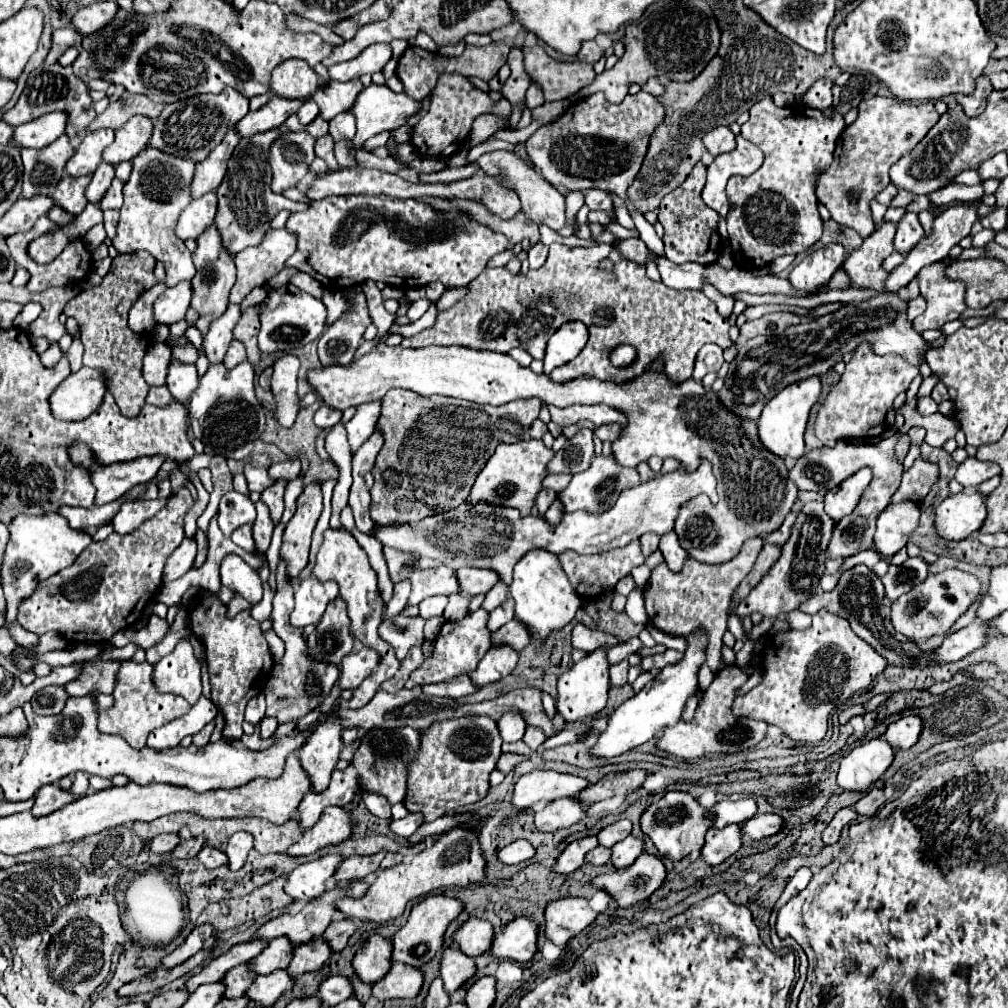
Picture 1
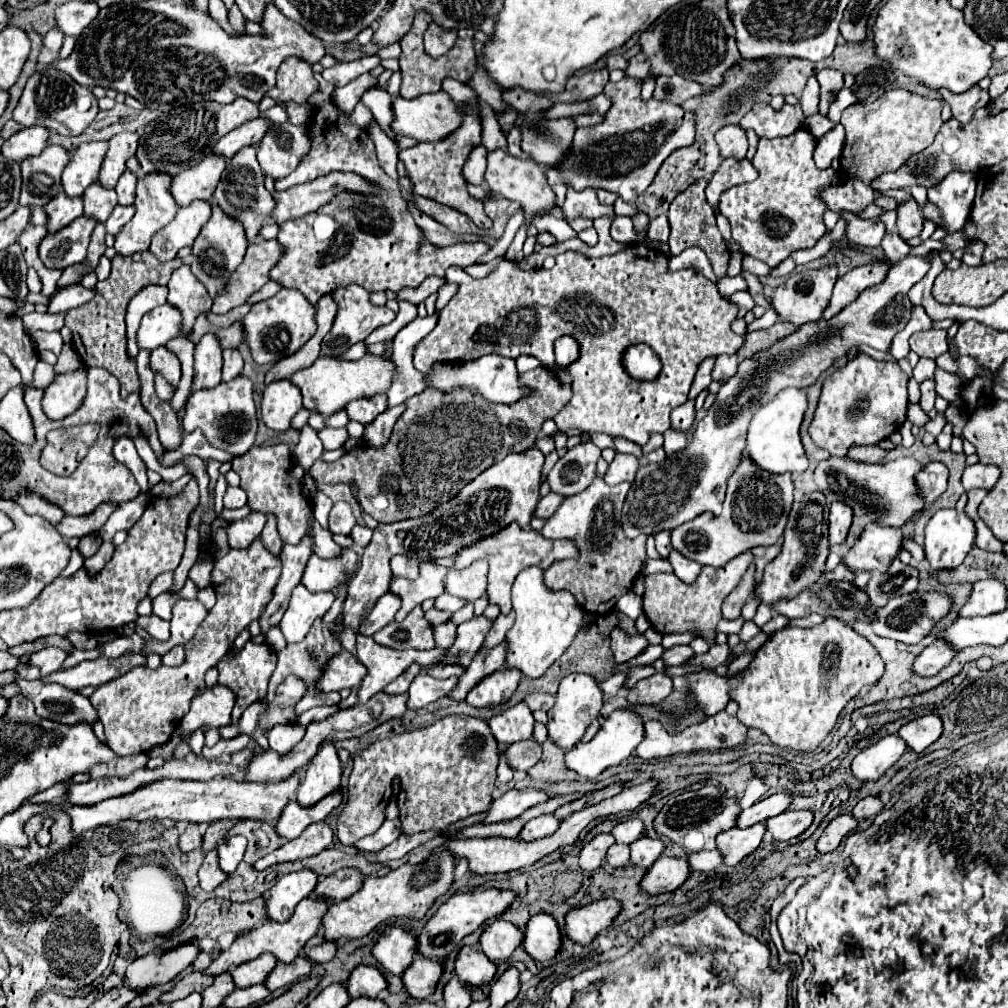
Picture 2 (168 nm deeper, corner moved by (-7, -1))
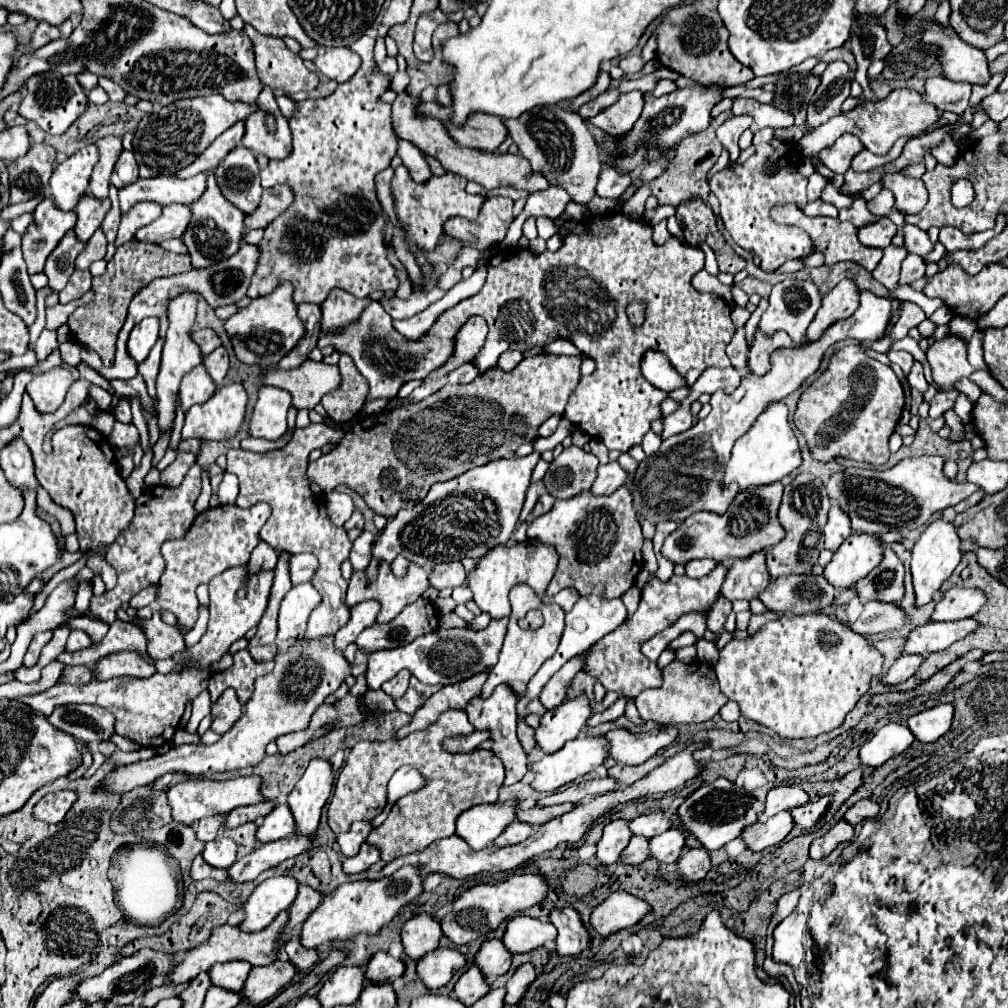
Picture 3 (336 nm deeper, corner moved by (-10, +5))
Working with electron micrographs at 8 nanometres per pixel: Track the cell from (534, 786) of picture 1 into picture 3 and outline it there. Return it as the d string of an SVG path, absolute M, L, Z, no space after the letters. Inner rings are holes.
M516 798L474 806L468 812L462 812L456 820L456 834L460 834L472 850L488 848L516 818L516 808Z

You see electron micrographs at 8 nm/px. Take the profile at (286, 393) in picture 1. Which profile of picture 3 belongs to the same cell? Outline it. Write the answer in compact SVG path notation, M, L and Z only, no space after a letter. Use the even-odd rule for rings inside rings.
M262 386L250 420L250 434L268 440L282 438L288 430L286 414L290 406L292 396L286 390L276 386Z

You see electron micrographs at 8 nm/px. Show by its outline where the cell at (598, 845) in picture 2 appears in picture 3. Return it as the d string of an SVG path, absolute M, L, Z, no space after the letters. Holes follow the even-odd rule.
M612 820L604 826L604 834L600 838L600 842L596 844L596 858L602 864L614 864L620 858L620 852L624 850L624 846L628 844L632 832L628 830L628 822L626 820Z

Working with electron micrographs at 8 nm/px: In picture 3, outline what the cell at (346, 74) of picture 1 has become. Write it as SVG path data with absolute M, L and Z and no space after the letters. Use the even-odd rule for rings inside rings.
M328 48L314 60L316 68L336 82L346 82L348 78L352 78L354 72L360 68L360 62L360 56L354 54L350 48Z

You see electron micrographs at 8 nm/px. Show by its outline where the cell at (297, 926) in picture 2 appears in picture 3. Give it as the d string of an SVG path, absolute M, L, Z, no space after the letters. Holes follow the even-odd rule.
M288 910L282 911L274 921L260 932L244 932L238 926L230 926L220 930L220 934L214 934L208 938L208 942L196 946L190 950L190 954L172 970L172 980L176 984L188 982L190 978L196 978L200 972L208 972L216 962L232 962L232 960L246 960L253 966L268 965L279 959L279 953L274 948L276 945L276 934L284 932L284 926L288 924ZM250 958L250 960L248 960ZM212 964L212 966L210 966Z

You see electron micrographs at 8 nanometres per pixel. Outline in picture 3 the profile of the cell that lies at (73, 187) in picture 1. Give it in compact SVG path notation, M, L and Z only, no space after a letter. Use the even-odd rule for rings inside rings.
M50 196L36 206L34 222L22 236L22 252L28 264L28 274L44 270L46 258L74 224L76 224L76 212L60 210Z

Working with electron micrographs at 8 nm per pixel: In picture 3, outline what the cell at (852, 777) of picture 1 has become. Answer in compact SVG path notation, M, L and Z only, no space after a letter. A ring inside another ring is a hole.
M886 724L882 726L868 742L860 748L860 762L864 766L876 768L882 766L886 760L902 754L914 742L914 734L902 724Z

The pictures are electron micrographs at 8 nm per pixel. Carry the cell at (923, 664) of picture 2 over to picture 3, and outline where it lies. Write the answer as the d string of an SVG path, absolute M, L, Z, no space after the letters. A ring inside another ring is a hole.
M904 654L902 658L898 658L898 662L888 670L888 674L882 676L884 684L898 684L904 682L908 678L912 678L916 674L916 670L920 668L920 664L924 662L922 654Z

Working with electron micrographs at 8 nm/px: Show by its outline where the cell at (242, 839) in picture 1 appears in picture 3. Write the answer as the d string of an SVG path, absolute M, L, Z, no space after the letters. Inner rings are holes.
M218 836L216 840L206 842L202 856L214 868L230 868L236 862L236 852L238 852L238 844L232 838Z

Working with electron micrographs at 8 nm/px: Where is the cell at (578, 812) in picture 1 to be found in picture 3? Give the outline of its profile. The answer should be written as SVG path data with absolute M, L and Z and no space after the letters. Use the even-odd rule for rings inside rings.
M514 820L512 824L508 824L508 828L504 830L504 834L500 834L500 836L496 838L496 846L512 846L512 844L520 844L520 842L524 842L524 840L532 834L532 830L534 830L532 824Z

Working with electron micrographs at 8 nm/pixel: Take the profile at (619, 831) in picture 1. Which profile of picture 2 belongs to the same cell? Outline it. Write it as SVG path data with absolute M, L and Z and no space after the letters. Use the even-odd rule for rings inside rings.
M629 818L625 822L619 822L611 830L611 834L615 836L615 840L619 844L631 844L633 840L639 840L643 836L643 832L645 832L645 826L643 826L643 822L639 818Z

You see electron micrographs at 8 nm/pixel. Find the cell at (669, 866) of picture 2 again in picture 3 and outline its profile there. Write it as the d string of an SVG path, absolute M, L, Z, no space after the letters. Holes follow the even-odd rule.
M692 848L692 850L686 850L678 862L676 862L676 870L678 870L678 876L682 880L688 880L688 882L698 882L702 880L708 870L712 868L710 864L710 856L704 848Z

